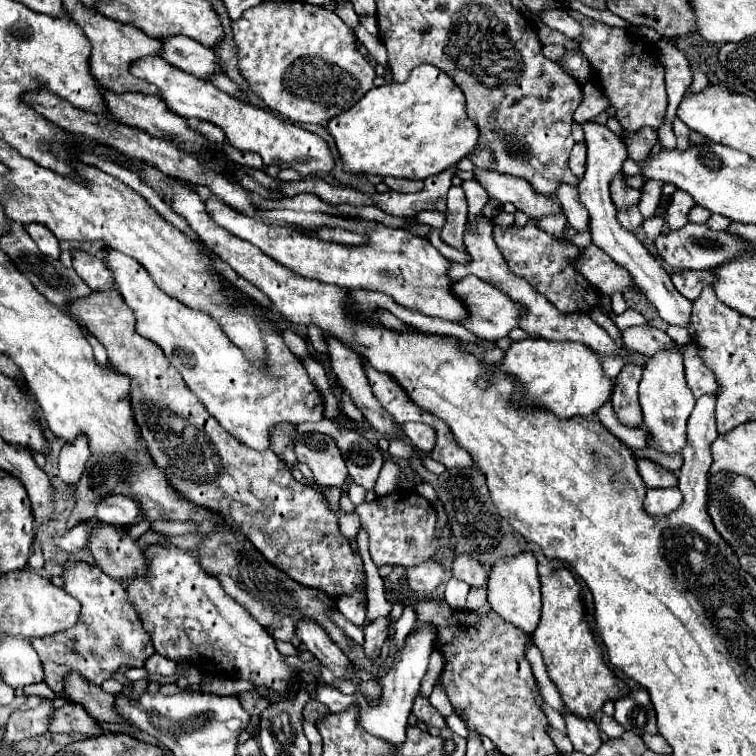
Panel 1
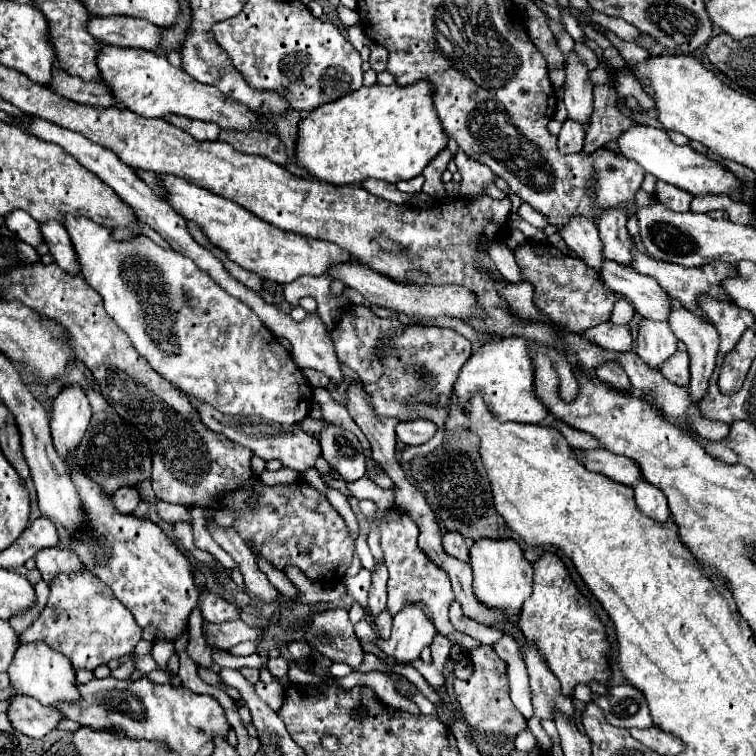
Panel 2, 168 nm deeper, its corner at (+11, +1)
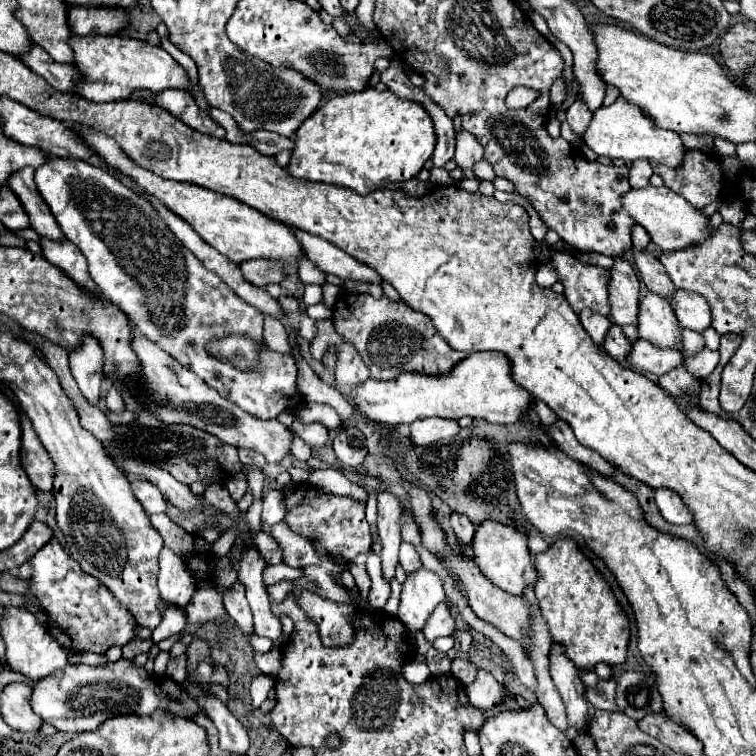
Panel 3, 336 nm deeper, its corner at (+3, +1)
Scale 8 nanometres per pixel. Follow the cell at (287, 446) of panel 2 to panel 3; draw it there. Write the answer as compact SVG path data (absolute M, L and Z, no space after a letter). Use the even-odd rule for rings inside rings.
M134 332L132 348L138 354L142 372L144 372L144 396L134 398L130 390L122 388L122 384L114 384L116 390L120 390L128 410L132 412L148 410L166 424L190 424L194 428L200 428L216 436L222 444L256 450L266 458L266 462L280 462L290 454L292 440L294 440L294 434L290 428L286 428L278 420L256 418L244 412L242 408L238 408L234 402L228 402L228 398L220 396L216 390L204 384L204 380L200 380L188 368L180 366L172 356L164 354L164 350L160 350L156 344L146 342L146 338L140 332Z

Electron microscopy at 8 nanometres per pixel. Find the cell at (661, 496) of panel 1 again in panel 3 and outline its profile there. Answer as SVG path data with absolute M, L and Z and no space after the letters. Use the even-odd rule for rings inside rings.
M656 488L654 500L656 500L658 510L660 510L660 514L664 516L666 522L670 522L670 524L690 524L692 522L690 512L686 510L686 506L682 504L680 496L674 490Z

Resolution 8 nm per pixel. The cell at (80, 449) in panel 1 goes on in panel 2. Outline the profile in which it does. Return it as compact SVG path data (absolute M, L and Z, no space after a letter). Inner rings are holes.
M80 384L66 386L52 402L52 406L54 406L54 416L50 420L52 440L56 452L64 458L80 444L80 438L88 428L92 408Z

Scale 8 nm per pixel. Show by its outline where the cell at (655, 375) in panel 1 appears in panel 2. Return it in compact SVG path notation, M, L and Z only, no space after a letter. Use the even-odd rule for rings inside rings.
M644 318L638 324L638 340L636 340L636 352L638 356L652 368L660 368L666 358L670 358L676 352L678 338L672 334L672 328L668 322L656 322Z

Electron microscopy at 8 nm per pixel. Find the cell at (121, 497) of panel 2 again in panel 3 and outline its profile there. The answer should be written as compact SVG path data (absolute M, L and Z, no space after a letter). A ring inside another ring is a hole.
M134 480L132 484L132 492L136 496L136 500L142 504L142 508L146 510L146 514L156 514L156 512L166 512L166 502L164 496L160 494L160 490L156 490L156 486L152 486L152 482L148 480Z

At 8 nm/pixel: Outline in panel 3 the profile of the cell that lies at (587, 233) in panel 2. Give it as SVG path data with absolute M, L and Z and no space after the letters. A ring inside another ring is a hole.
M614 256L614 264L608 276L608 292L612 308L610 318L616 320L618 326L638 322L638 288L640 280L634 274L632 264L620 256Z

